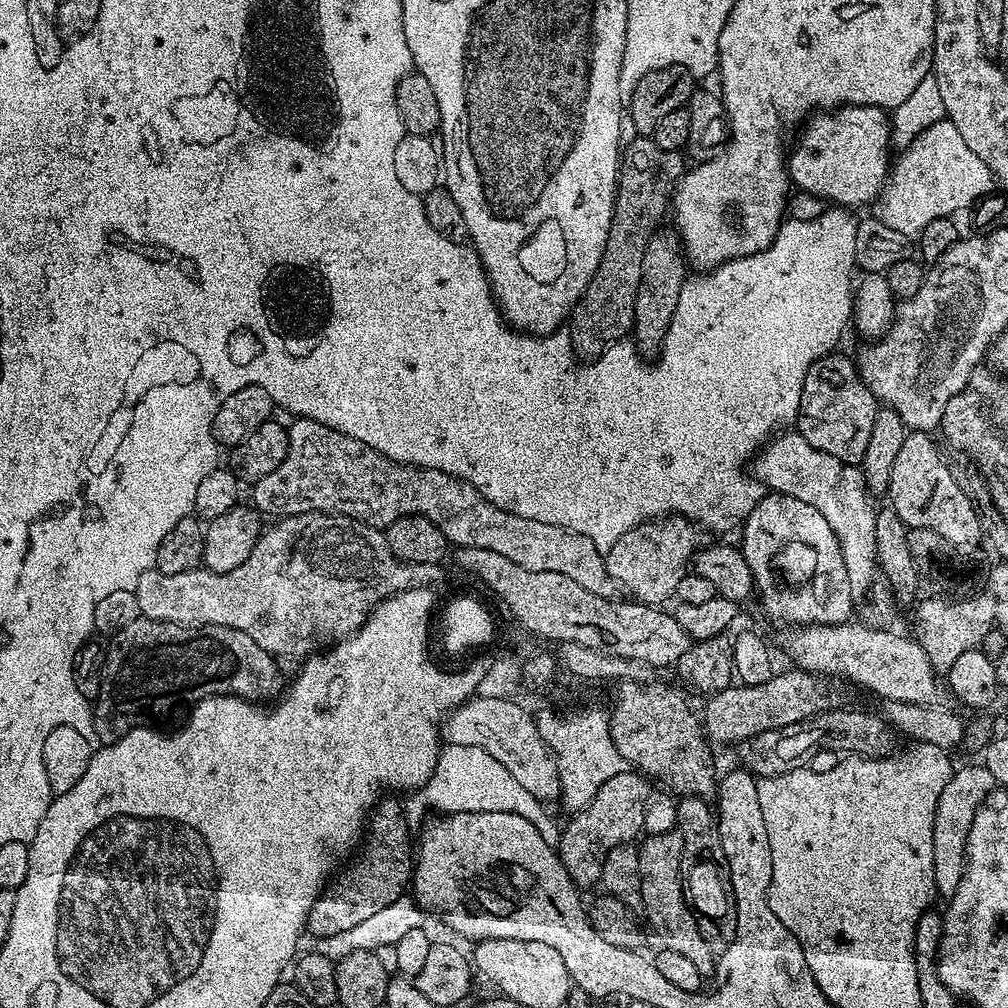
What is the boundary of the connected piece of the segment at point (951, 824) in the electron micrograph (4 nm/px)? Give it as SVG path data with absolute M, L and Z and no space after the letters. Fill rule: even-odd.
M983 763L968 764L965 768L957 767L952 773L950 782L942 786L942 794L938 794L934 826L932 827L932 841L934 842L934 882L937 893L947 898L958 890L958 882L964 873L964 847L966 838L970 834L970 822L974 822L974 814L980 809L984 799L992 789L997 787L996 779Z

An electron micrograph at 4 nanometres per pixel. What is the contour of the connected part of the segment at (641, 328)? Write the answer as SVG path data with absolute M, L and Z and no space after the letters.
M657 230L646 242L646 258L642 258L642 282L634 302L632 332L639 351L648 358L655 357L661 351L664 335L668 332L674 310L678 306L678 294L682 294L686 279L686 257L680 237L675 231L664 231Z

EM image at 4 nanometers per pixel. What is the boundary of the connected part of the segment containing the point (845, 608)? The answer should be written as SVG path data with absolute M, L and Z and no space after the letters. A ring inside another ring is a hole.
M769 491L761 495L760 501L749 510L742 521L744 528L744 544L742 553L754 581L755 591L760 592L760 600L764 608L776 620L785 620L791 626L805 624L842 624L854 607L850 578L846 578L846 562L842 562L842 550L834 530L830 530L830 522L814 510L814 506L806 506L793 496L781 492Z

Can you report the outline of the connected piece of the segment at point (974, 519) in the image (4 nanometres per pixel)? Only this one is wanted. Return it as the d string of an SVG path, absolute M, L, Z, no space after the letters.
M909 431L904 437L894 468L890 470L890 482L886 493L887 503L896 511L898 518L909 528L934 530L951 544L972 546L981 539L980 514L967 491L956 481L948 469L942 453L936 449L933 437L926 432Z

